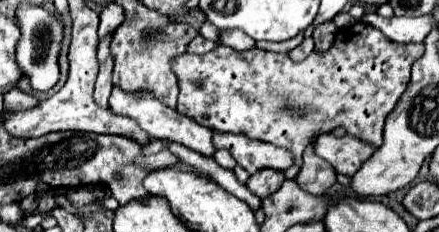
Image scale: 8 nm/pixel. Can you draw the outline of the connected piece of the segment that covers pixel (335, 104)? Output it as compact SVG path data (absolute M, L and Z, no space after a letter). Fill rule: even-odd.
M355 23L335 33L333 45L327 51L317 51L295 63L285 53L271 53L263 49L235 51L225 45L217 45L207 55L183 53L173 57L171 67L179 85L177 111L193 117L199 125L223 133L245 133L247 137L273 143L287 149L295 165L301 165L303 149L321 133L331 133L343 127L347 135L353 135L373 147L383 141L383 123L387 113L395 107L397 99L409 83L411 65L423 53L423 43L395 43L389 41L379 29L367 23Z

